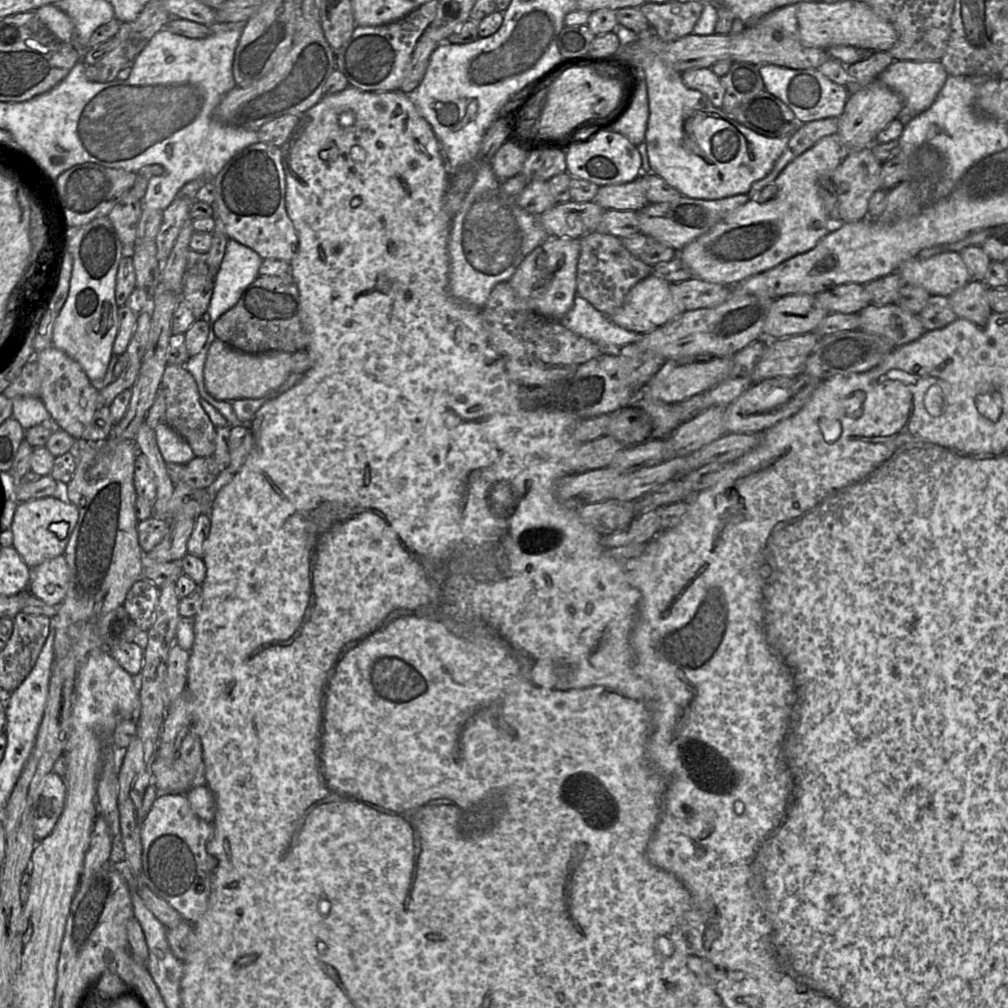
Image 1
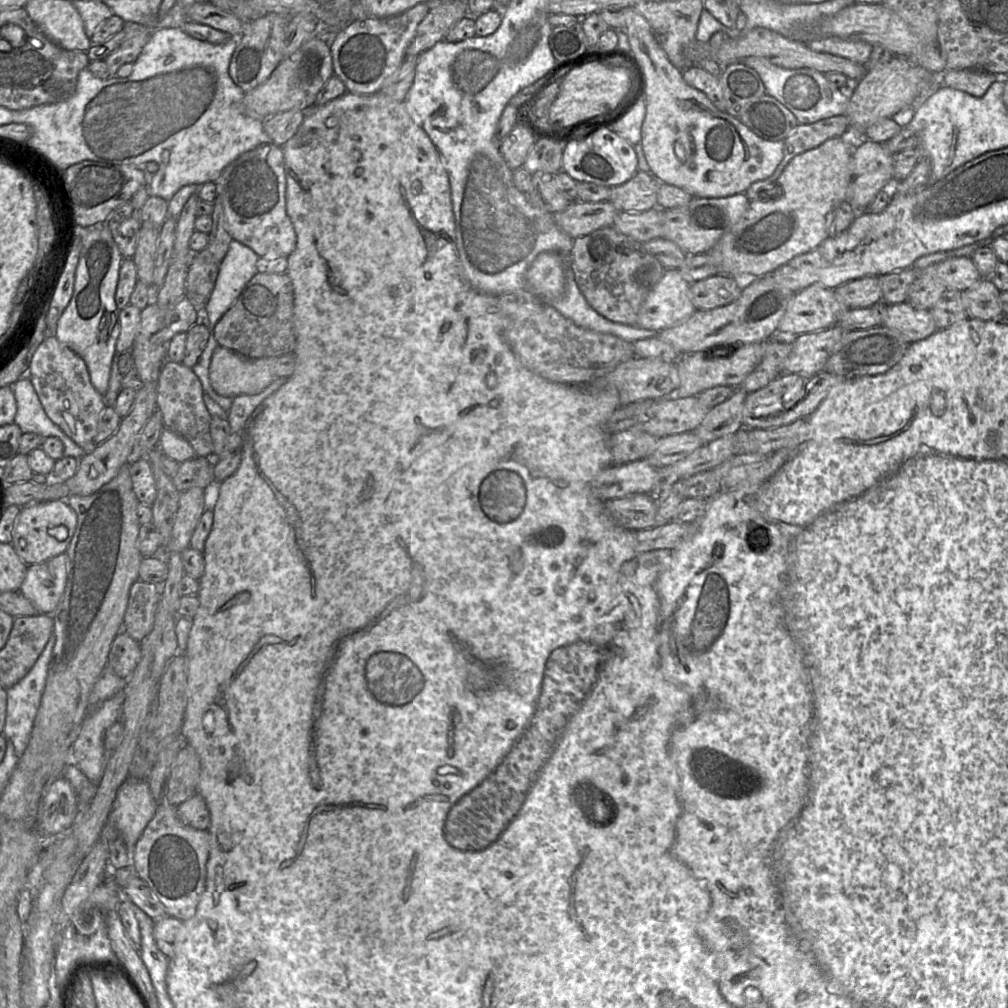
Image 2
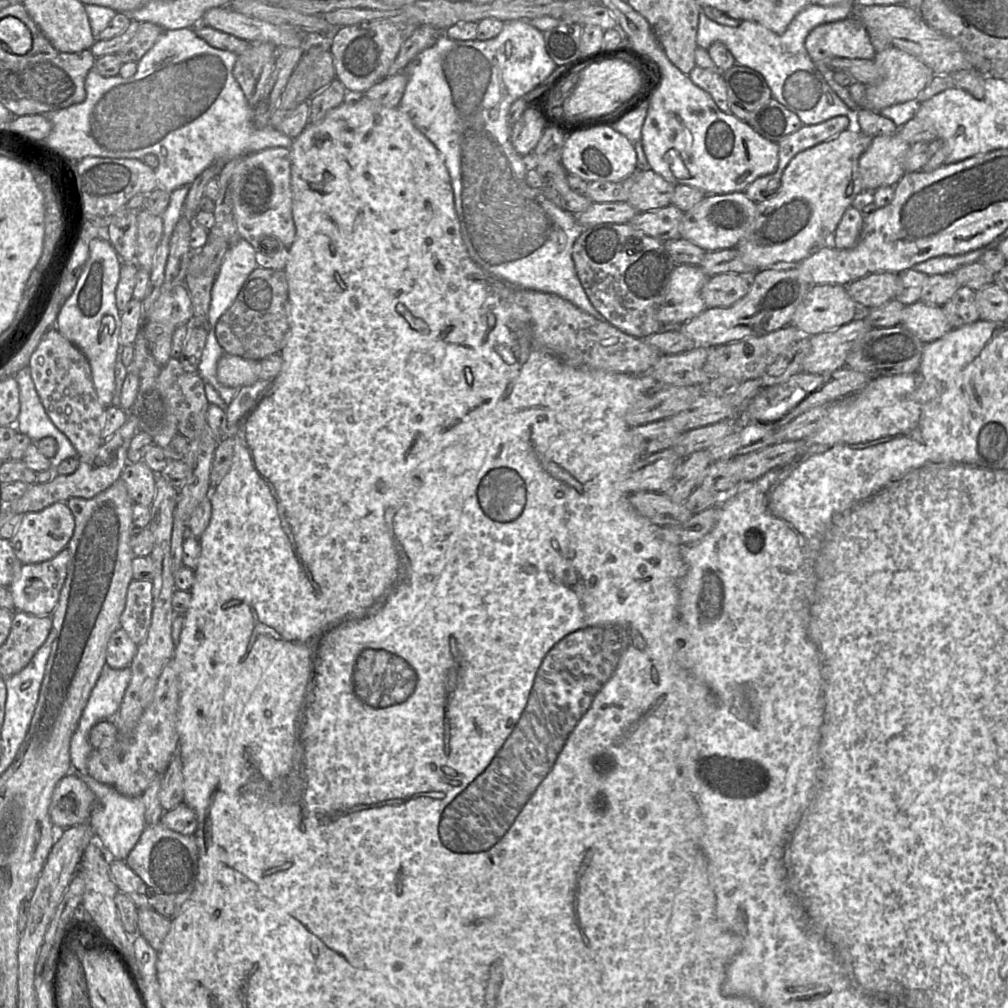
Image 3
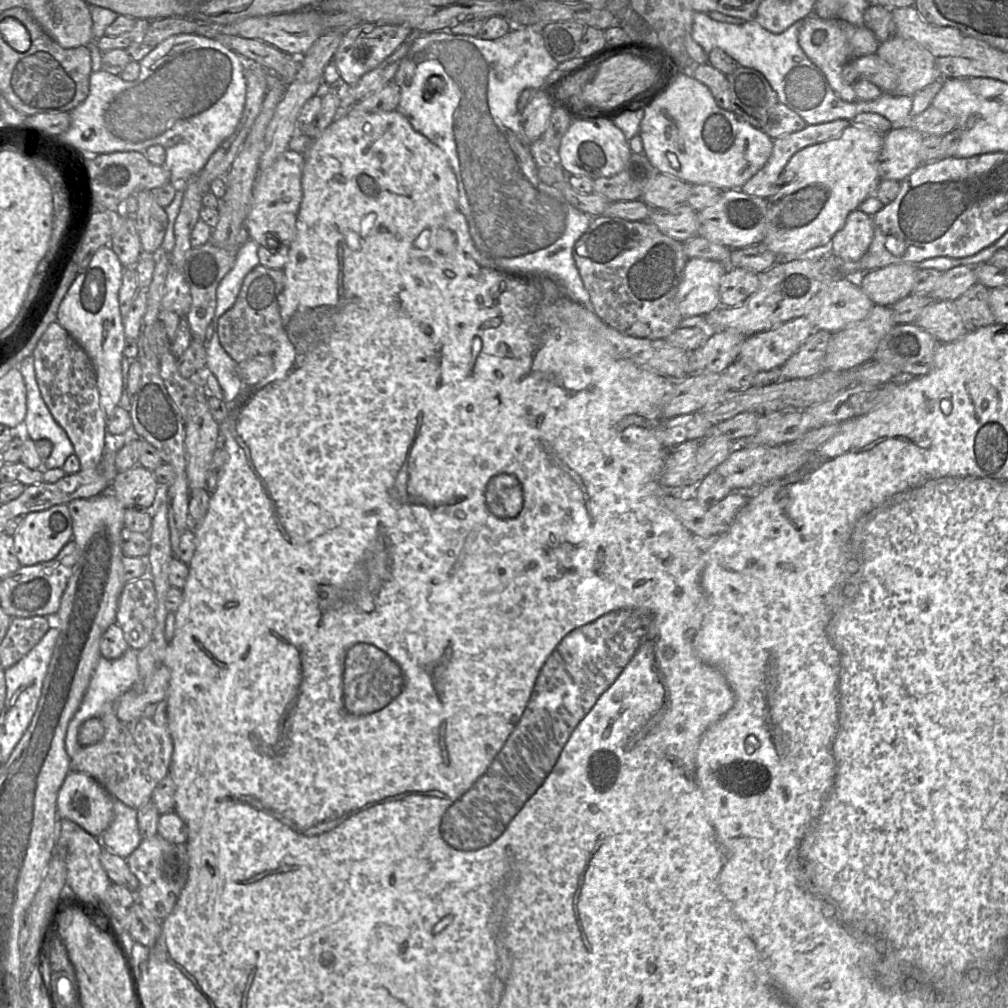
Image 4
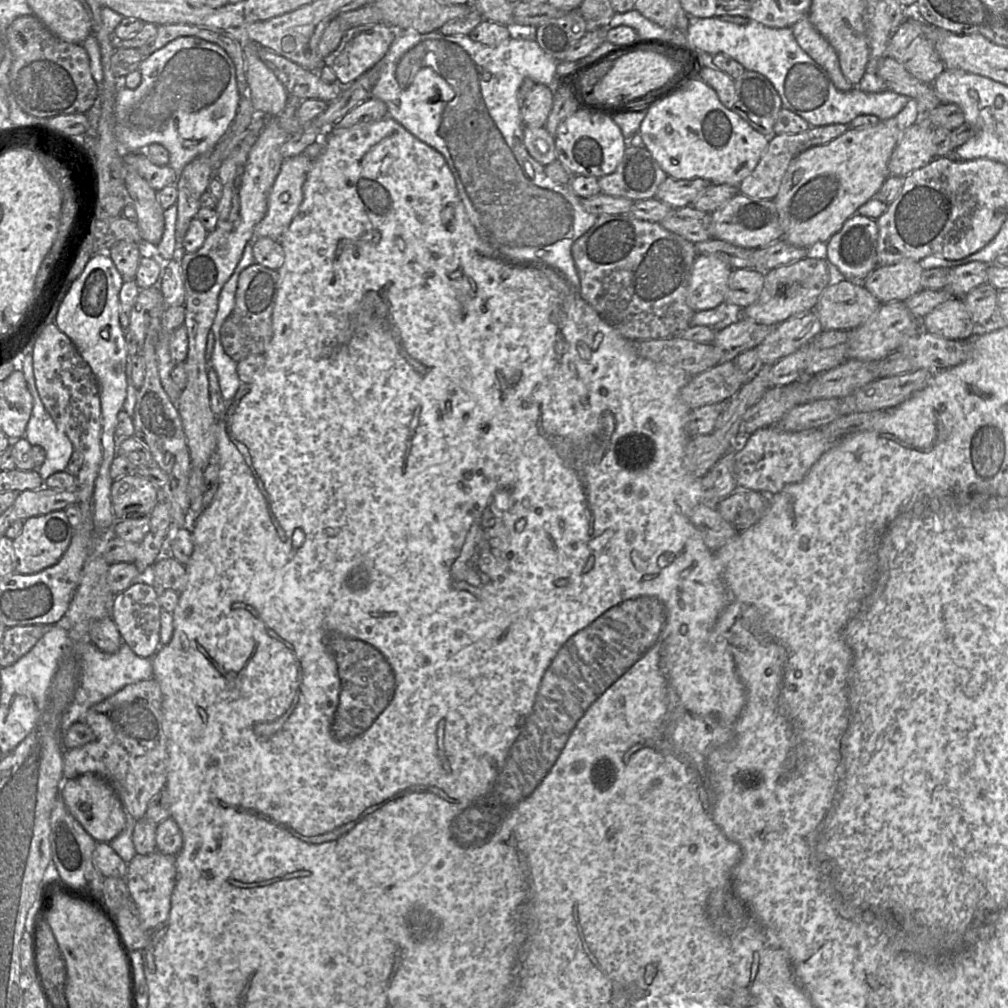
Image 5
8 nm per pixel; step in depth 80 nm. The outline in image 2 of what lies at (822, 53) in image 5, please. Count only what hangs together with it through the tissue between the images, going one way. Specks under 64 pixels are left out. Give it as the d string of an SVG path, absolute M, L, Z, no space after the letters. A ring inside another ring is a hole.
M835 36L816 39L807 44L810 49L816 52L844 57L858 64L865 64L873 49L873 46L868 42Z

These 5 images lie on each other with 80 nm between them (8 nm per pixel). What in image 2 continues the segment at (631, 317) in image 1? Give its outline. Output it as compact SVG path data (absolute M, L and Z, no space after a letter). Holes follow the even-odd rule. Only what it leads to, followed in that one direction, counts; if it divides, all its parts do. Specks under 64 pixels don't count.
M668 269L645 299L639 311L636 326L659 332L681 324L695 311L696 308L690 298L690 283L682 277L678 269Z

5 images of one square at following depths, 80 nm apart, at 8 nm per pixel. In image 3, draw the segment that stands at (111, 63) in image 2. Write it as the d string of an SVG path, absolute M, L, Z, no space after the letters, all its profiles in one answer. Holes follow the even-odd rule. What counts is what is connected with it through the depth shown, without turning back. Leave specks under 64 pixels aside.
M142 22L131 41L116 54L123 64L137 63L151 49L163 32L164 30L156 24Z

